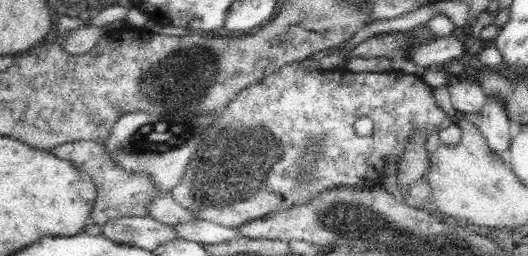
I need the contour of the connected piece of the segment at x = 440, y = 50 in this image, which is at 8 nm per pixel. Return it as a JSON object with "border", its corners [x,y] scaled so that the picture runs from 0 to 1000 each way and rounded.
{"border":[[[854,133],[850,145],[822,152],[788,184],[775,219],[792,258],[818,270],[830,254],[871,234],[884,195],[881,176]]]}

